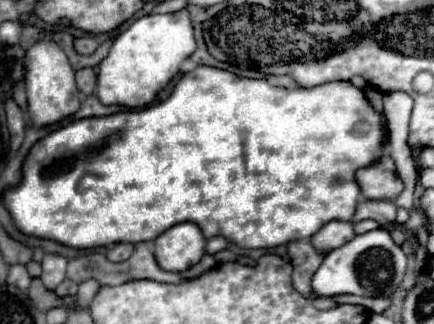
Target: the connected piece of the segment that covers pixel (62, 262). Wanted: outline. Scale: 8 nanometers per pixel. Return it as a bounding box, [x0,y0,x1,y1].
[41,254,67,290]

